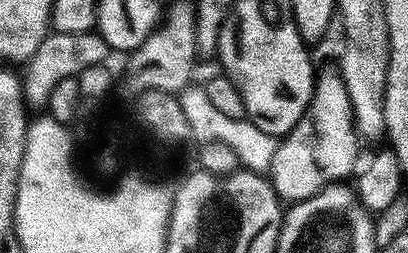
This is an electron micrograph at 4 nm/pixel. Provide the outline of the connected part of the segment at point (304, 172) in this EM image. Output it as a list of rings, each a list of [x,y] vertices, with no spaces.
[[[337,71],[326,72],[314,81],[314,96],[310,99],[310,105],[306,115],[296,122],[296,126],[279,143],[276,154],[272,154],[268,179],[274,187],[279,201],[297,202],[312,198],[316,193],[324,191],[329,184],[337,184],[345,181],[346,175],[354,168],[358,160],[358,143],[360,137],[356,131],[354,114],[350,110],[348,90],[344,86],[341,75]]]

